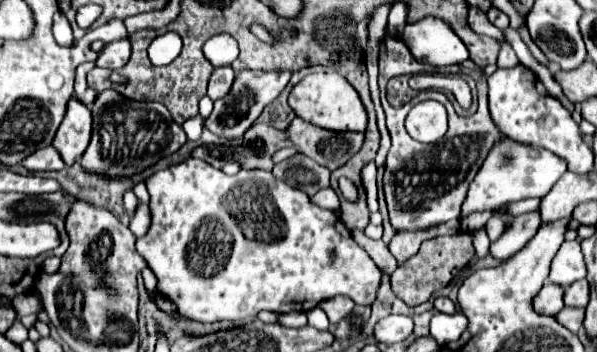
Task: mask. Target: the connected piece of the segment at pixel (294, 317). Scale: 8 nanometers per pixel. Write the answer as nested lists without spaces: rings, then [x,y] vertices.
[[[290,312],[290,314],[282,314],[282,316],[280,316],[280,324],[302,328],[302,326],[308,324],[308,318],[306,318],[304,312]]]

